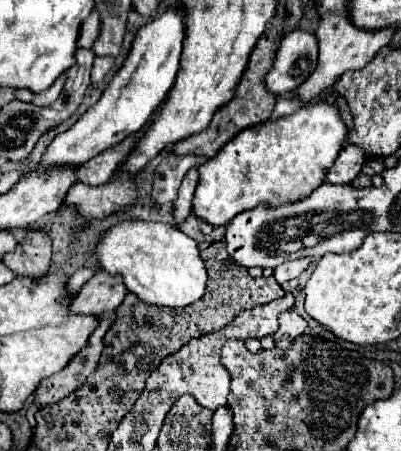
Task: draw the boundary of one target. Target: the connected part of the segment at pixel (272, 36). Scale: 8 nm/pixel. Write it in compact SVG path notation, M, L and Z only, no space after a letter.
M281 20L273 22L271 28L259 38L259 42L255 44L251 56L249 56L249 62L247 62L247 68L235 88L235 96L223 104L215 114L213 114L213 120L211 124L203 130L203 132L197 132L181 142L177 142L173 146L173 154L175 156L187 156L187 154L193 154L193 156L207 156L207 158L213 158L235 134L239 134L243 128L247 126L255 126L255 124L261 124L261 122L267 122L273 108L275 108L275 96L269 94L269 90L265 88L265 80L263 76L267 74L267 70L271 68L273 64L273 58L275 58L275 50L279 46L279 32L281 32Z

